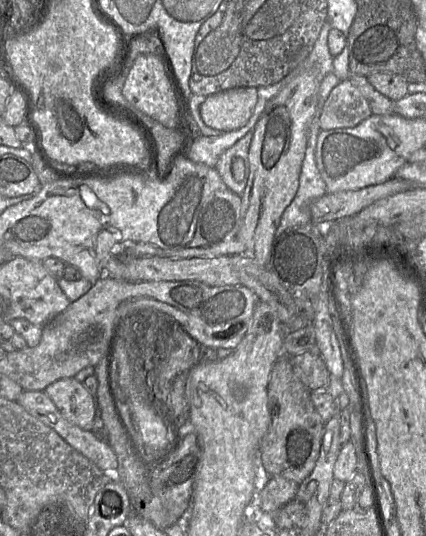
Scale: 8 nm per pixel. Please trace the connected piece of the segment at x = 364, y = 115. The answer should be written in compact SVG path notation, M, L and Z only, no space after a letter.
M349 79L340 81L325 100L321 114L321 130L355 127L372 115L370 106Z

